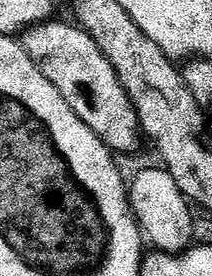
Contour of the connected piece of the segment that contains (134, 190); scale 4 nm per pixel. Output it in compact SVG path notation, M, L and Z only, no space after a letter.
M165 168L158 170L142 170L128 182L130 207L138 227L142 229L145 241L150 242L159 254L180 255L191 249L194 237L192 236L192 220L195 211L191 203L176 186L176 180Z

